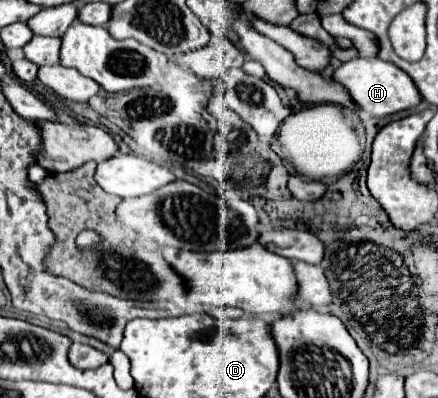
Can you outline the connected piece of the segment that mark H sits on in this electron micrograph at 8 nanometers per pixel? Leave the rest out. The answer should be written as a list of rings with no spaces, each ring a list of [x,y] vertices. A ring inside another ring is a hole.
[[[377,56],[375,58],[355,58],[355,60],[341,64],[333,72],[331,80],[345,86],[345,92],[349,94],[349,98],[353,98],[353,102],[359,106],[359,110],[363,110],[369,116],[377,116],[377,118],[395,114],[399,110],[413,108],[421,102],[419,90],[415,88],[413,80],[395,64],[389,64]]]

